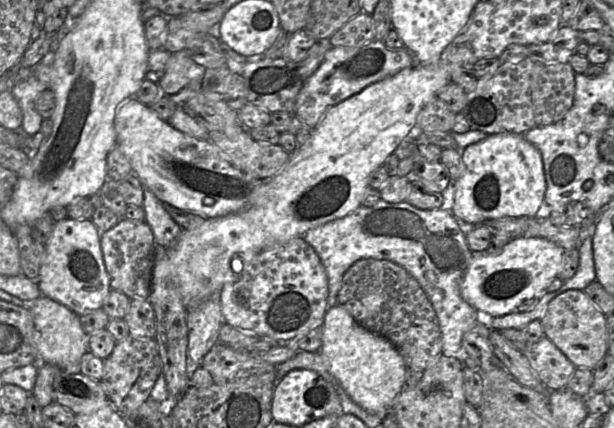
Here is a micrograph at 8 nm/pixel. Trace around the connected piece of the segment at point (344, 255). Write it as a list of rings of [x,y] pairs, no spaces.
[[[380,199],[371,207],[359,206],[348,215],[329,221],[307,231],[304,240],[315,250],[323,264],[328,278],[328,308],[337,304],[338,292],[345,272],[360,259],[387,259],[405,268],[420,284],[436,312],[442,334],[442,354],[455,356],[463,364],[466,354],[462,352],[462,337],[478,323],[477,310],[467,303],[461,295],[461,284],[474,253],[470,250],[465,232],[452,213],[443,207],[438,209],[419,209],[404,201],[390,203]]]

